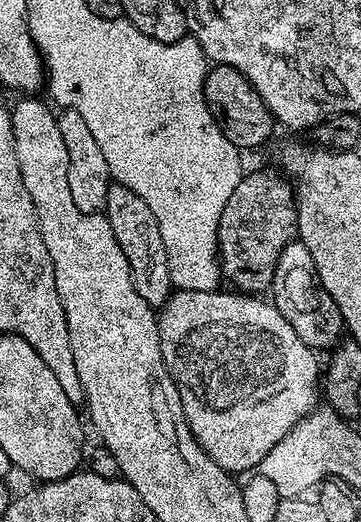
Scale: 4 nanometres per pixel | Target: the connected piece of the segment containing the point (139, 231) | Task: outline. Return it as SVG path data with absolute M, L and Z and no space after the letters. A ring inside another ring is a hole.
M113 182L107 190L107 202L103 213L111 222L111 230L115 233L115 242L119 242L119 250L127 258L127 266L131 270L131 278L135 290L139 290L139 298L147 302L155 310L162 308L174 291L169 277L167 250L163 246L163 234L159 234L159 222L155 222L155 214L151 214L151 206L135 194L135 190L127 190L127 186Z

